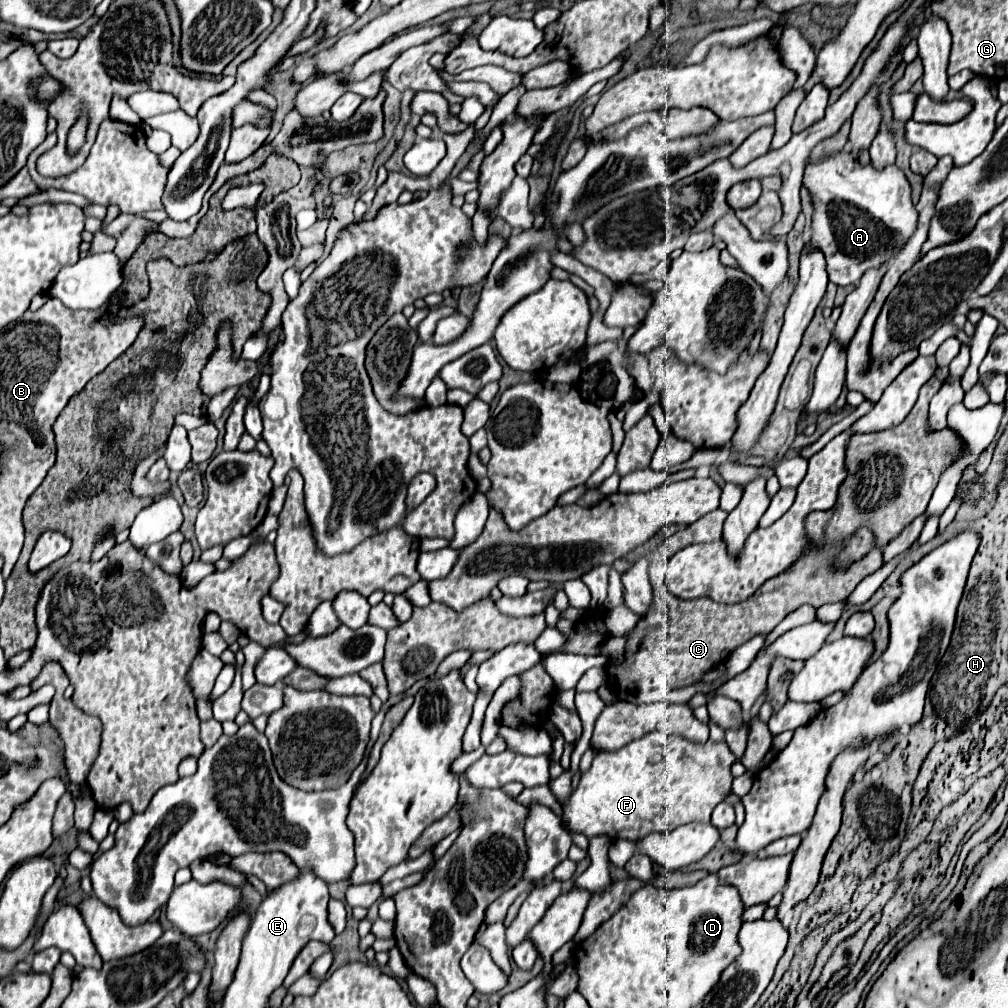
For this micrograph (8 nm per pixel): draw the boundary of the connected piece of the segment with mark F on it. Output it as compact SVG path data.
M650 732L620 750L598 752L592 766L580 776L578 786L572 790L568 800L562 804L562 822L570 834L608 836L610 840L628 838L636 840L652 832L672 832L674 828L690 822L710 822L712 810L726 800L732 786L732 764L736 756L730 752L726 742L706 740L704 744L688 740L684 736L666 736L664 732Z

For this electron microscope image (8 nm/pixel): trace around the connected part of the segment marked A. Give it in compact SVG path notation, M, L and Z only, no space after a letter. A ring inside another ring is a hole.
M846 150L834 152L832 156L824 156L820 162L810 162L810 160L806 162L804 186L810 190L810 198L814 206L812 236L808 246L824 254L828 278L836 286L856 284L866 270L876 268L886 260L892 260L898 252L896 248L906 244L908 236L912 234L912 228L916 228L916 210L910 200L910 184L904 172L898 170L896 164L876 170L872 164L862 166L852 152Z

